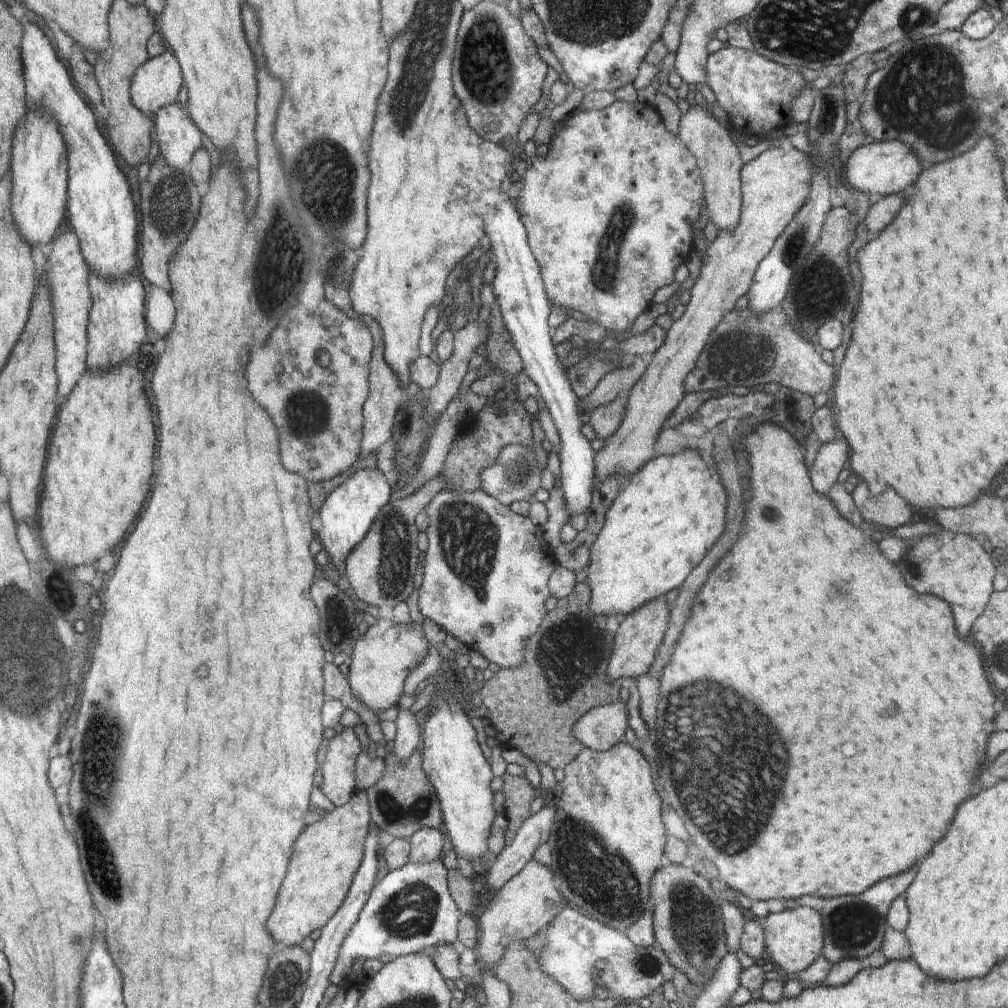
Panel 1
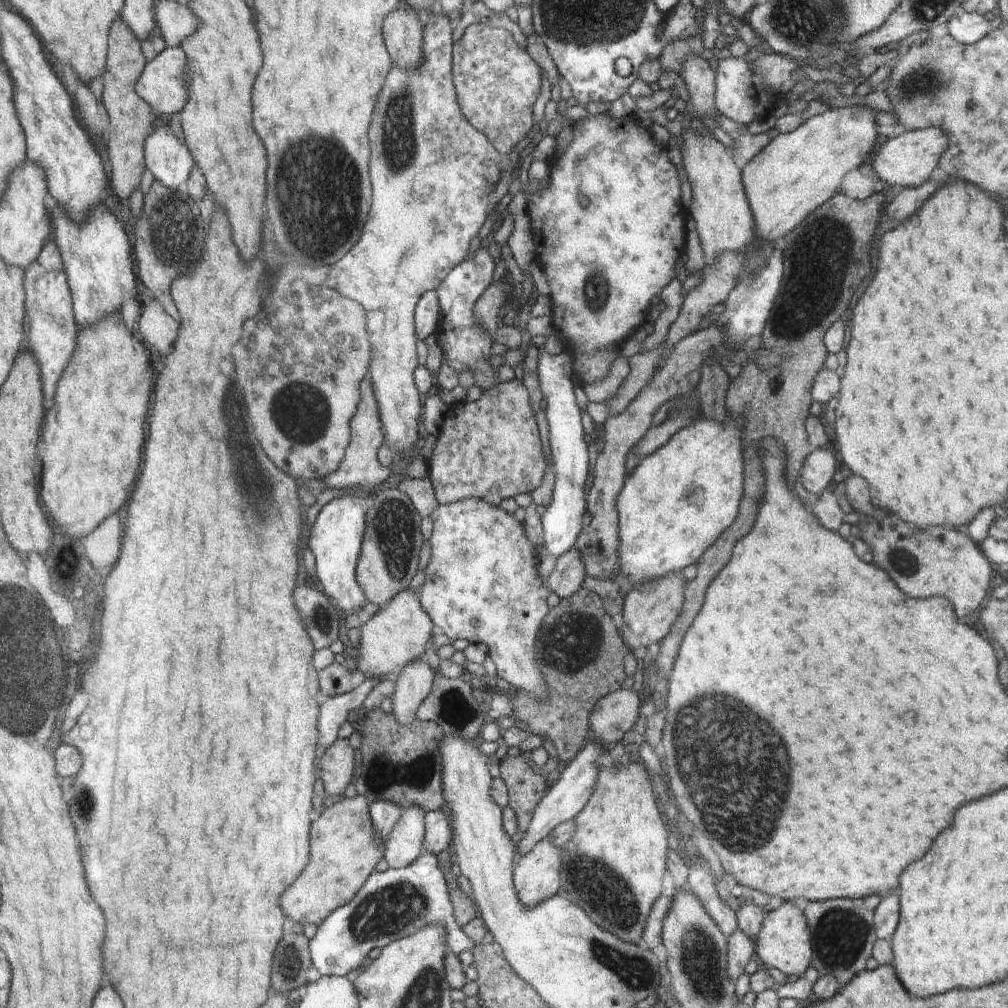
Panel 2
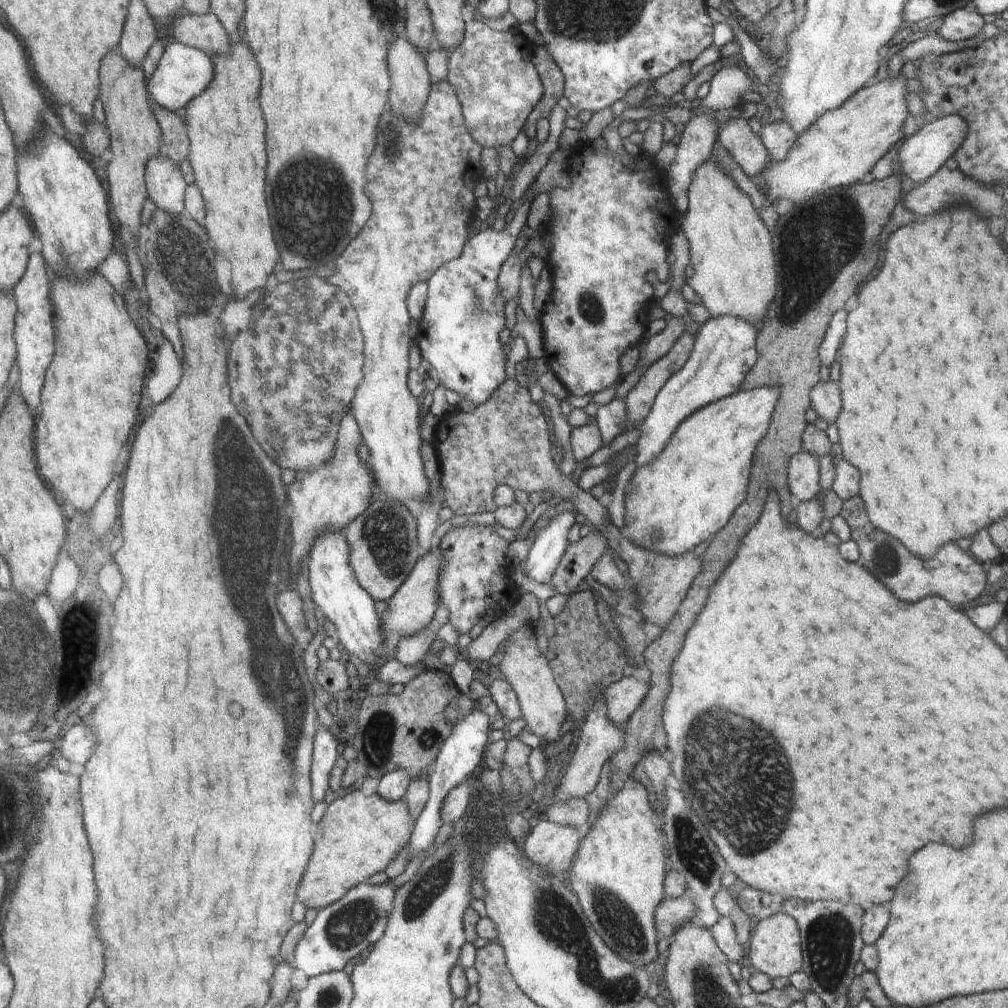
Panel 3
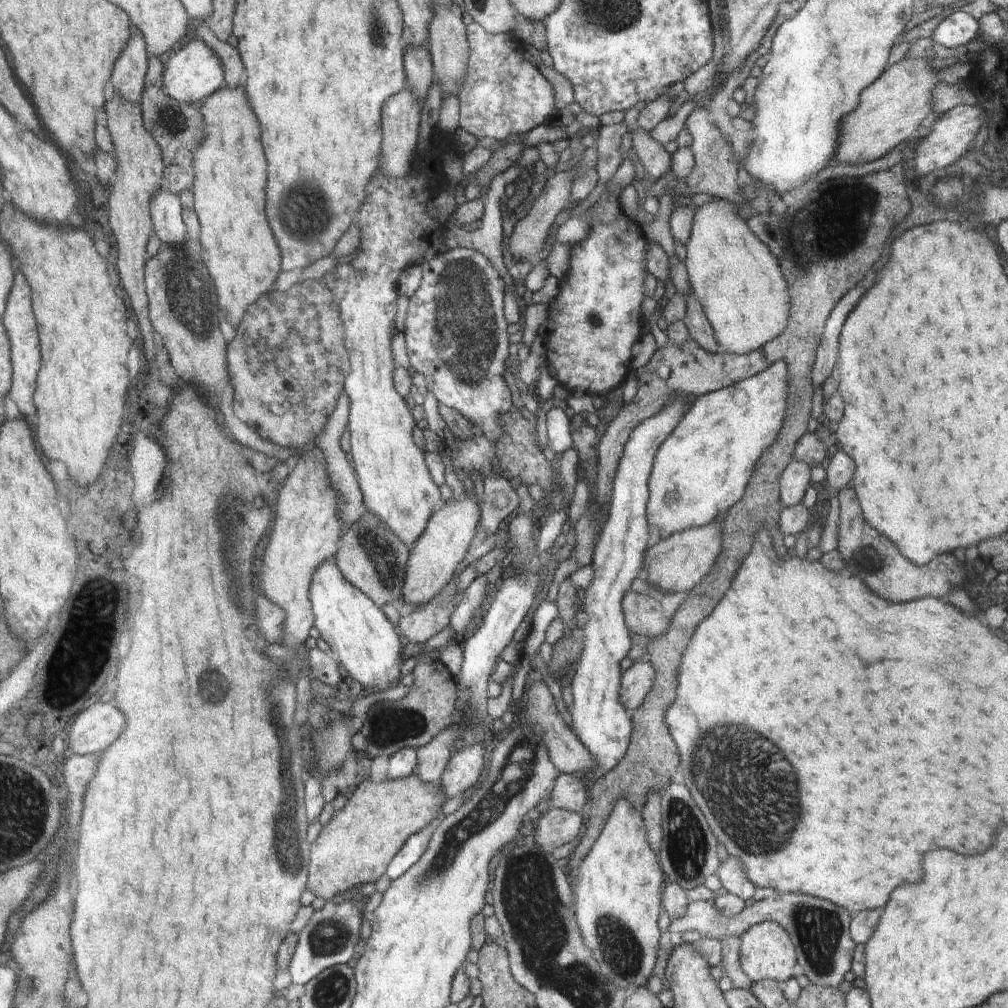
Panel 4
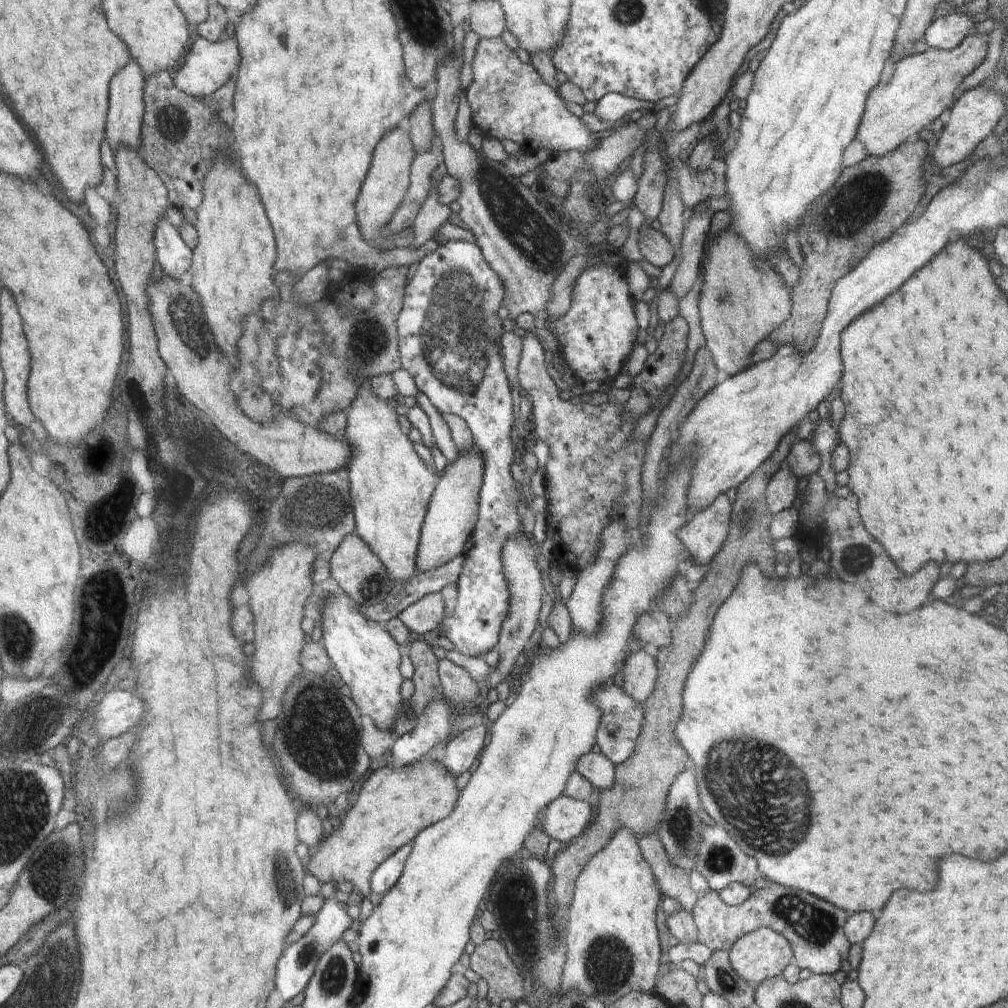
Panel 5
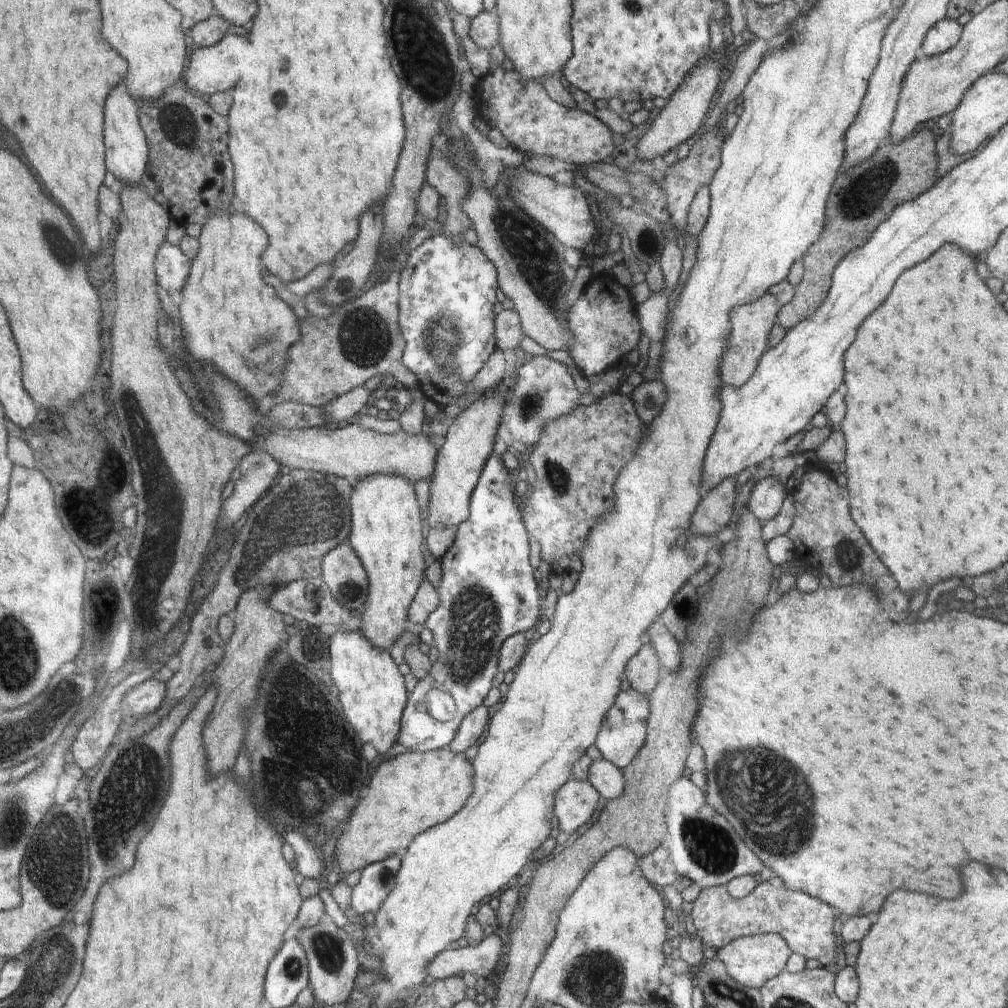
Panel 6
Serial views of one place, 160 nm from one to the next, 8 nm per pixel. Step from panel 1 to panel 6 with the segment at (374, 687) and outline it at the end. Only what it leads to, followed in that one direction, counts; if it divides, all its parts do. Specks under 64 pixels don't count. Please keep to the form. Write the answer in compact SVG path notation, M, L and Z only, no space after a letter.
M497 388L485 392L480 399L476 399L467 409L464 409L453 421L449 422L445 434L444 445L437 453L436 468L432 474L429 488L429 511L425 516L427 520L428 548L434 558L442 558L456 540L457 530L464 521L469 520L469 506L472 503L472 494L480 483L482 472L488 464L494 451L496 428L504 420L504 398L498 394Z

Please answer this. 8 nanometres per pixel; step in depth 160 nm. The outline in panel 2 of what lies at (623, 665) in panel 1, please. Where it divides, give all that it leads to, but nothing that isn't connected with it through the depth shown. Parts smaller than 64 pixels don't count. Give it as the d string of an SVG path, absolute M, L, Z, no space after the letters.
M682 572L672 573L654 583L645 585L632 585L624 591L623 619L624 624L620 629L625 648L648 648L650 644L660 644L660 640L671 632L676 616L683 608L685 598L686 580Z

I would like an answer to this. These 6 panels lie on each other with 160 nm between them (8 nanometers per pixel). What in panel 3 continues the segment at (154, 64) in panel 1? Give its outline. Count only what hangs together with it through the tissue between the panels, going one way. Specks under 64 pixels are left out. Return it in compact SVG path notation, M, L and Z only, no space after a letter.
M174 41L166 45L165 56L162 57L157 73L149 80L148 88L152 100L162 108L182 113L194 97L208 89L213 78L214 62L205 51Z

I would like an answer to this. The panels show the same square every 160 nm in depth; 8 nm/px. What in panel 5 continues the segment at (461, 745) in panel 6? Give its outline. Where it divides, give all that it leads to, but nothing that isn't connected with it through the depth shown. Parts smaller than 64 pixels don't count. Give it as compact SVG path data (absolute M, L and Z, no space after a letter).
M479 722L474 728L465 730L441 746L439 759L457 778L472 768L474 760L481 755L484 746L486 728Z

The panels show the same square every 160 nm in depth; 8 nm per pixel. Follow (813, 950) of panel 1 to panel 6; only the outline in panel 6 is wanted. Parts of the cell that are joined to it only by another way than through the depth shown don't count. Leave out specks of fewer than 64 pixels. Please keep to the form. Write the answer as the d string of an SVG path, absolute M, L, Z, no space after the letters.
M759 934L737 938L724 948L718 949L715 955L726 965L728 974L741 985L759 989L768 979L786 970L788 958L793 953L781 934Z

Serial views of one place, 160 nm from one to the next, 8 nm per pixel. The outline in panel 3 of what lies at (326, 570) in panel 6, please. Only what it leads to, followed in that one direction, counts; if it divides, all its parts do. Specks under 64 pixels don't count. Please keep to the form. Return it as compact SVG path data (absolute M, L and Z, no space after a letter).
M379 495L360 517L356 517L344 528L350 545L349 561L357 572L357 581L374 599L390 600L408 580L413 566L420 558L419 532L414 517L406 501L396 502Z

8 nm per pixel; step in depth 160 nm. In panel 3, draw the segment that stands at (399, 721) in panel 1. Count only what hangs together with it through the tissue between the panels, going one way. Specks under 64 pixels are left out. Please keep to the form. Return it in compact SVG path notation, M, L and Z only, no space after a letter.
M428 629L411 637L402 637L397 644L398 654L394 656L404 667L418 667L427 658L435 638L436 631Z

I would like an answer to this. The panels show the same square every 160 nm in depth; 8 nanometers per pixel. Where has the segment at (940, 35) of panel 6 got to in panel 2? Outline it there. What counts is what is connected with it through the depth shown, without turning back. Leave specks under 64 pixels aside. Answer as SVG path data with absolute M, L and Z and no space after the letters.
M957 12L948 22L948 35L952 35L959 43L974 45L990 32L990 16Z

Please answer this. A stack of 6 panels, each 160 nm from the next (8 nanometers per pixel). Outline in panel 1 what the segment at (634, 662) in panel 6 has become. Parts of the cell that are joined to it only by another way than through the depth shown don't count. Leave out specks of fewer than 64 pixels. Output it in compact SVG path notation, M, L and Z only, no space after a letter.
M618 702L590 709L574 726L574 736L584 748L605 751L624 740L628 728L627 708Z

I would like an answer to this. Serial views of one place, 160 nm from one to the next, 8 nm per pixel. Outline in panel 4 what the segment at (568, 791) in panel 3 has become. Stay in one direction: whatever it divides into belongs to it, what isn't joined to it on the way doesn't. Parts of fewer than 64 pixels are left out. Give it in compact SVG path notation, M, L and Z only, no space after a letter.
M674 393L655 415L638 423L632 430L613 480L608 519L596 538L592 557L596 570L594 582L583 590L584 596L580 597L580 617L588 622L580 627L585 641L569 690L568 713L572 717L573 731L597 763L591 774L584 776L587 786L620 764L628 752L633 722L630 712L620 702L619 690L622 674L620 662L631 649L631 634L623 617L621 602L631 588L632 580L642 570L645 552L650 544L646 510L649 502L648 479L656 451L685 418L696 398L698 396L692 394Z

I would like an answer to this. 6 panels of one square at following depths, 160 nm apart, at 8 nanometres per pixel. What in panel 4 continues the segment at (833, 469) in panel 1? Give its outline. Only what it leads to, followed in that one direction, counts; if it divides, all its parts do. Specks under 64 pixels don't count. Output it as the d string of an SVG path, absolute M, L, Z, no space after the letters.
M795 458L781 474L780 497L785 507L794 506L804 498L806 488L810 486L810 468L808 464Z

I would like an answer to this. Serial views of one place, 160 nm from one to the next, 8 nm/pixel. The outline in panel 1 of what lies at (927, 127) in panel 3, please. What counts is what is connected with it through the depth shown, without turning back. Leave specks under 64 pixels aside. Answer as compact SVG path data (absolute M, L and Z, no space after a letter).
M897 140L873 141L859 146L848 158L845 176L850 188L856 188L866 194L891 194L904 193L912 186L914 180L920 174L920 159L917 158L913 148L904 142Z

